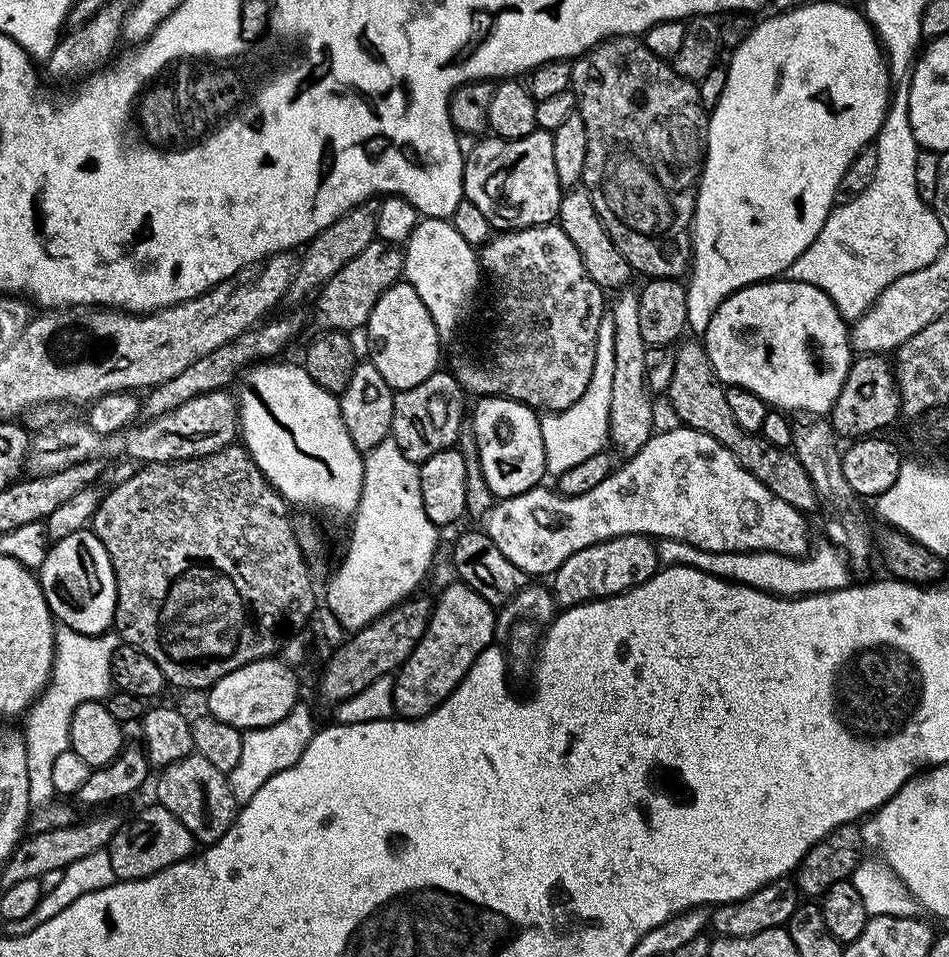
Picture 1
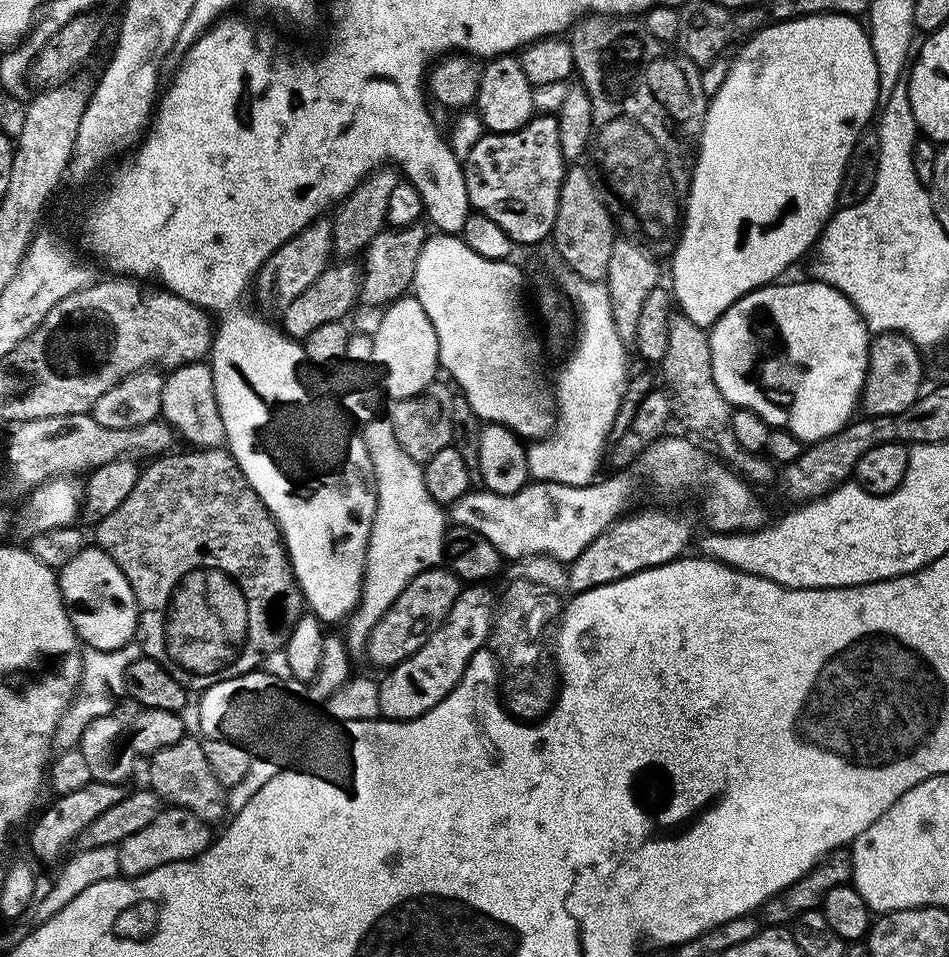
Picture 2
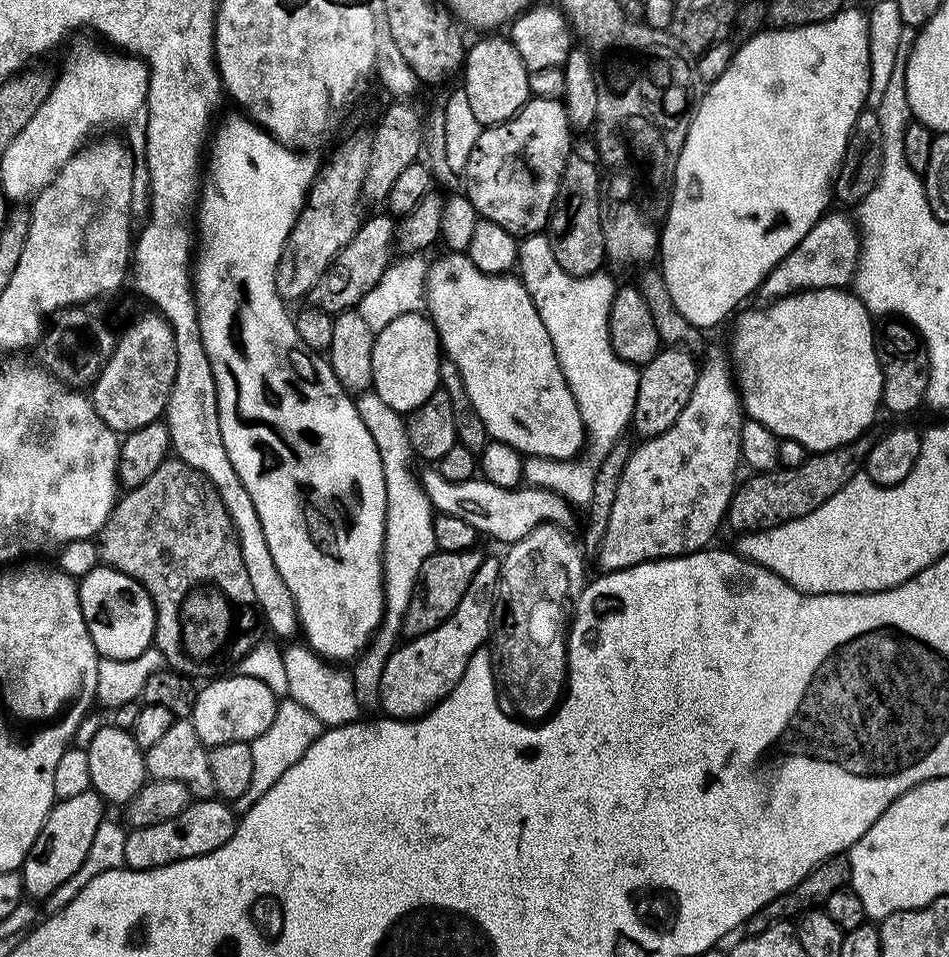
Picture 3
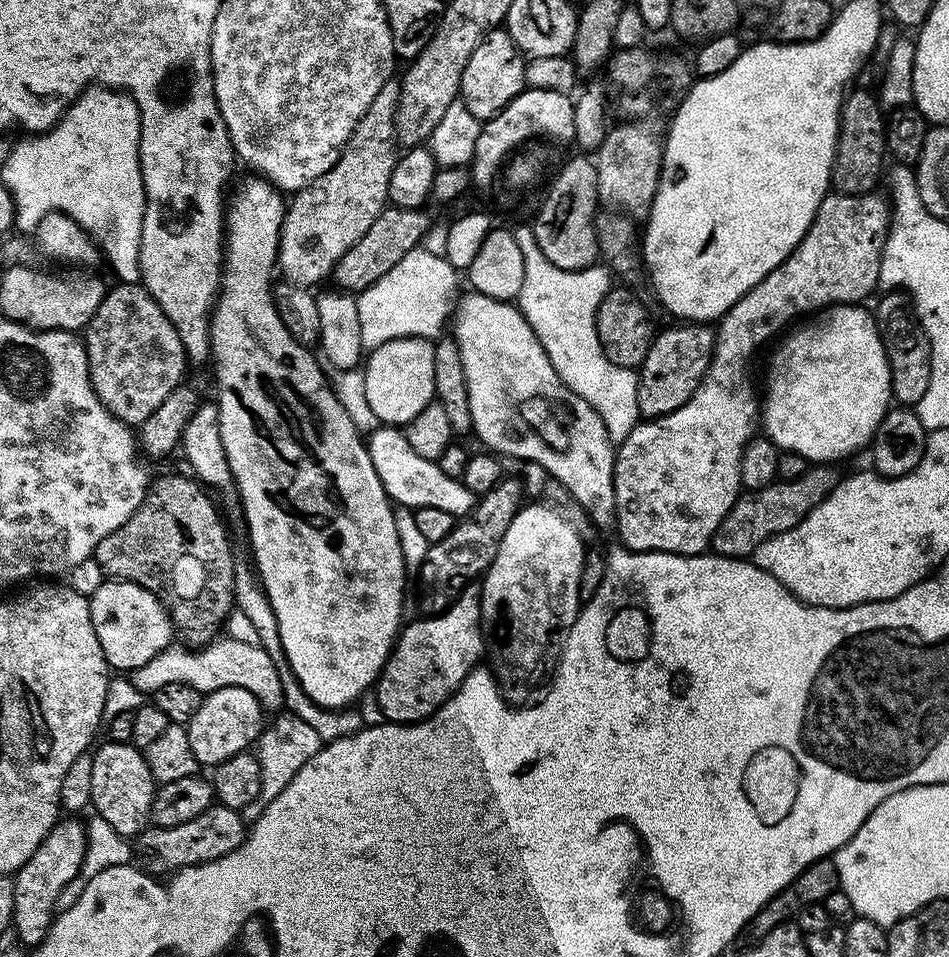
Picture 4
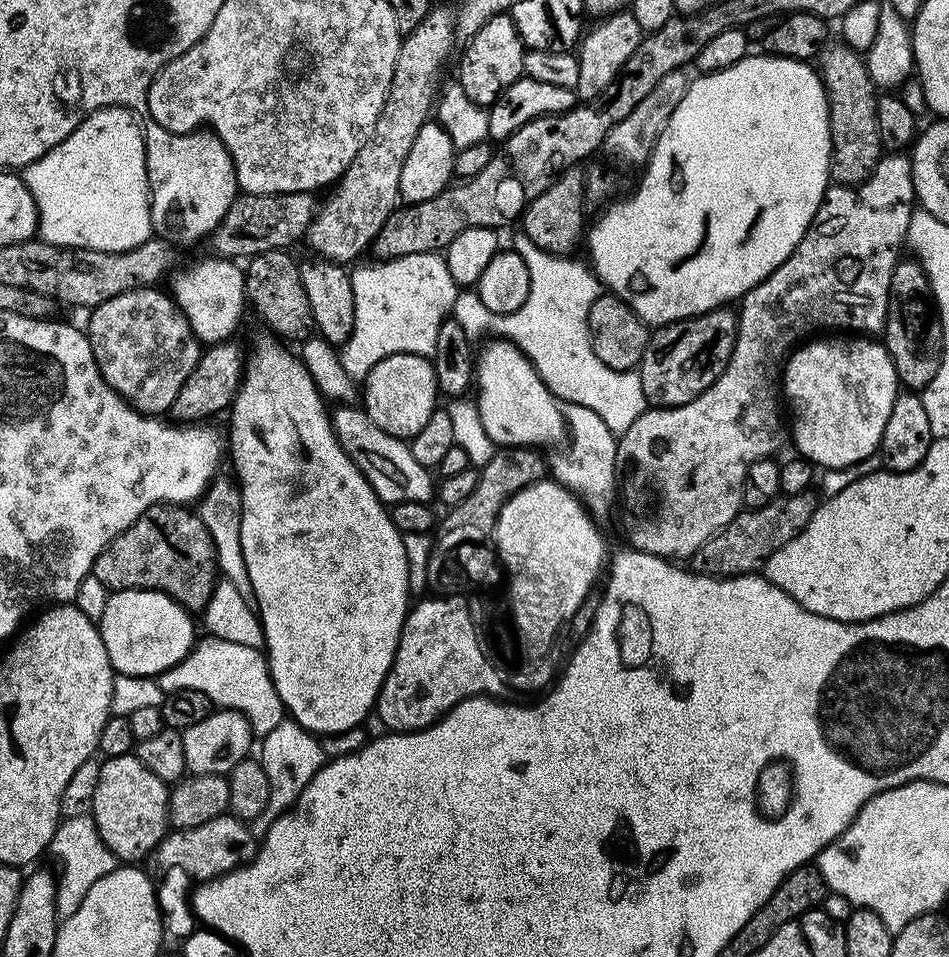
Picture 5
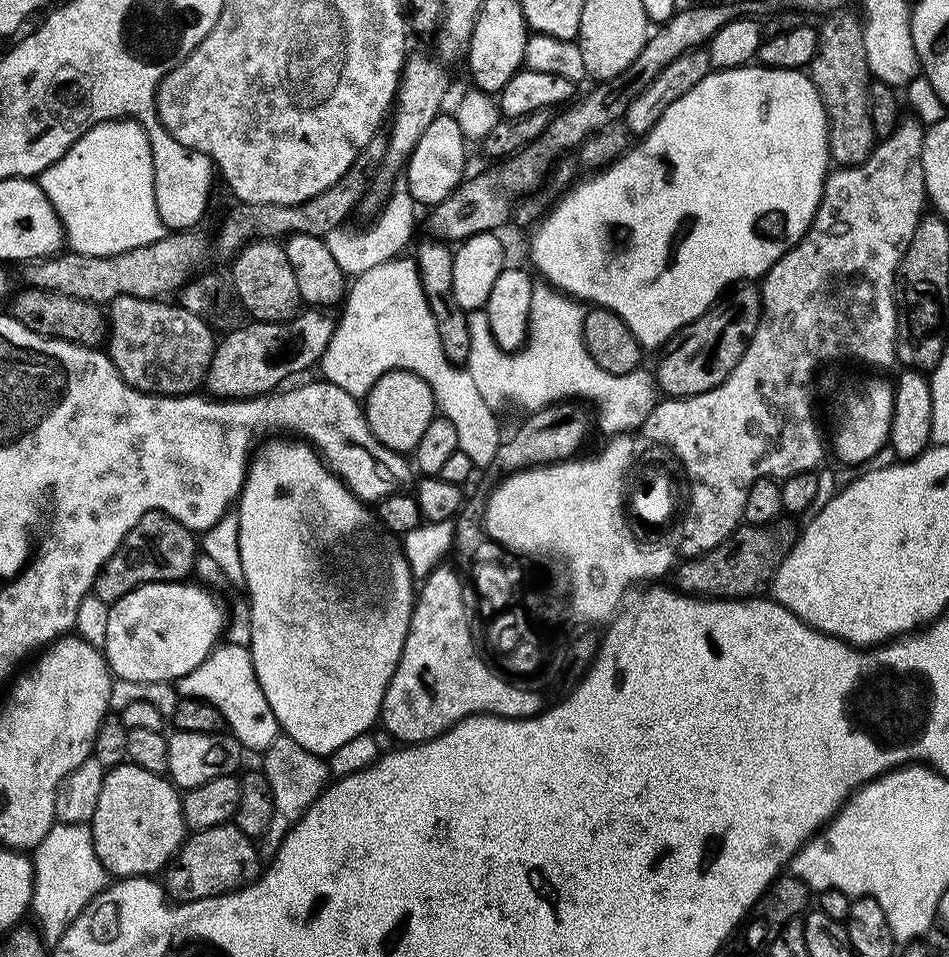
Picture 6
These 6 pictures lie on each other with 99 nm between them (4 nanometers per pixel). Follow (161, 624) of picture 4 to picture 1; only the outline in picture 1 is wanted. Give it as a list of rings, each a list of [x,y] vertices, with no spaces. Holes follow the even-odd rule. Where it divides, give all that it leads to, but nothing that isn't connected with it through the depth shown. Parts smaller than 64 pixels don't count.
[[[91,530],[69,534],[53,543],[46,562],[38,569],[38,579],[48,609],[63,627],[83,636],[102,636],[113,627],[116,618],[116,579],[106,554],[106,546]]]

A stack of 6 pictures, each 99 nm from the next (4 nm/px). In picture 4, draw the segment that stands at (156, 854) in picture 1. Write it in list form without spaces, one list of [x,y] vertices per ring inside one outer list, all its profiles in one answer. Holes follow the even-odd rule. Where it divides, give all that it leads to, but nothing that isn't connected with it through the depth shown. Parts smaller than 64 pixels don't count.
[[[216,802],[205,812],[198,814],[198,818],[190,818],[190,822],[182,822],[182,826],[165,828],[149,826],[139,832],[134,837],[134,860],[148,875],[168,878],[184,868],[205,864],[238,850],[245,835],[246,825],[242,822],[239,811]]]

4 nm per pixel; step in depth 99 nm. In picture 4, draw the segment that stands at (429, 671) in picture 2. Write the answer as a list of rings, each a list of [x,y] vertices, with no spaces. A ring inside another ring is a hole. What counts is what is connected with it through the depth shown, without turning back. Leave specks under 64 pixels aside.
[[[465,587],[443,612],[425,615],[420,618],[424,620],[405,623],[401,627],[392,653],[374,685],[385,721],[414,724],[417,720],[427,720],[459,690],[468,673],[481,663],[480,655],[486,652],[486,632],[480,619],[482,592],[479,587],[472,587]]]

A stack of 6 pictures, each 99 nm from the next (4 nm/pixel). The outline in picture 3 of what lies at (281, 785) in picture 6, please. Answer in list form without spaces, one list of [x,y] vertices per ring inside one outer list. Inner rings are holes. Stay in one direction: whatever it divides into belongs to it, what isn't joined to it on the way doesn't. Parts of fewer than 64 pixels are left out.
[[[291,698],[281,699],[277,703],[274,722],[270,722],[270,727],[263,734],[258,734],[258,738],[250,741],[254,754],[254,770],[250,777],[250,786],[242,794],[242,798],[231,801],[232,811],[237,817],[244,816],[250,806],[254,806],[254,802],[258,802],[258,798],[262,798],[262,794],[266,794],[266,790],[270,790],[270,786],[274,786],[274,782],[278,782],[278,778],[282,778],[282,774],[286,774],[286,770],[290,770],[290,766],[294,766],[294,762],[298,762],[302,754],[306,754],[306,750],[310,750],[321,731],[318,718],[314,718],[314,714],[306,710],[306,706],[298,706],[298,702]]]

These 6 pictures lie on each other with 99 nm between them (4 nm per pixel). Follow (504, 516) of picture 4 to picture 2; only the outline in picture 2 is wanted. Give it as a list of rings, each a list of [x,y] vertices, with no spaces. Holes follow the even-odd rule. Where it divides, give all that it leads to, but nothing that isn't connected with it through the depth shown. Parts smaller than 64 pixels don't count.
[[[446,566],[428,568],[418,574],[418,578],[414,578],[414,582],[410,582],[410,586],[406,586],[406,590],[398,594],[394,606],[390,606],[386,614],[382,614],[378,626],[374,626],[374,630],[370,632],[366,660],[377,664],[380,670],[387,670],[410,658],[410,654],[422,650],[422,646],[430,642],[434,630],[438,630],[442,622],[446,622],[446,614],[450,614],[450,606],[454,606],[461,587],[460,577],[455,576]]]

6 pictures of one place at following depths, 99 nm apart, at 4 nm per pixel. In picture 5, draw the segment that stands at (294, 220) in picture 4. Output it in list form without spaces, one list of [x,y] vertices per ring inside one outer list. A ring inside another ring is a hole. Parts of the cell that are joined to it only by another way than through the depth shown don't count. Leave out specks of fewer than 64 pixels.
[[[433,7],[426,18],[422,18],[420,25],[401,39],[398,62],[394,62],[394,78],[390,82],[382,114],[378,114],[378,122],[374,122],[364,137],[358,154],[354,154],[354,162],[346,166],[340,179],[327,193],[328,201],[317,207],[316,216],[308,227],[306,244],[316,251],[313,253],[317,257],[347,265],[348,260],[369,251],[372,239],[378,230],[382,230],[386,218],[396,211],[401,203],[398,178],[402,178],[402,162],[406,162],[406,154],[410,154],[410,146],[414,146],[418,130],[429,123],[428,111],[433,111],[441,87],[440,71],[452,52],[455,40],[456,21],[451,7]]]

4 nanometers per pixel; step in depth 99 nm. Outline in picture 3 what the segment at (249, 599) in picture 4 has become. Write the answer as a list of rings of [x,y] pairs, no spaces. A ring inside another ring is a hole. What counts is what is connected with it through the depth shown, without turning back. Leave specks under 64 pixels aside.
[[[289,643],[289,648],[283,649],[288,696],[298,702],[298,706],[306,706],[306,710],[310,710],[310,714],[314,714],[325,729],[357,723],[361,719],[362,709],[354,694],[351,671],[344,669],[343,672],[340,669],[343,667],[317,656],[307,643],[296,643]]]

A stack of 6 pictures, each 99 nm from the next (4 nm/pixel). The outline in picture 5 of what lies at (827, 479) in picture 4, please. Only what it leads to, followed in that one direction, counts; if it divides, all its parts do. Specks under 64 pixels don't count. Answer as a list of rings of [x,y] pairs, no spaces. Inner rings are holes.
[[[811,491],[793,496],[783,494],[761,508],[740,511],[723,530],[717,532],[690,557],[691,571],[701,576],[750,576],[759,573],[764,561],[790,542],[816,513],[818,500]]]

